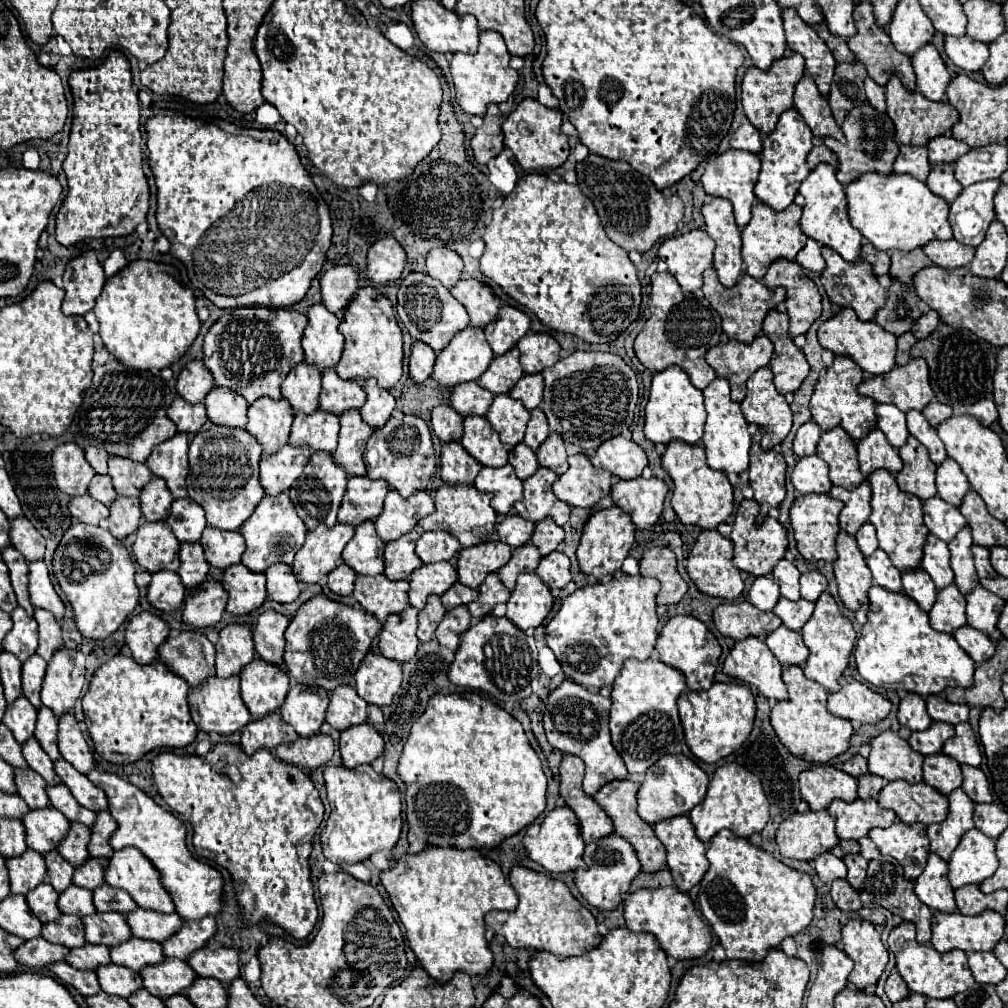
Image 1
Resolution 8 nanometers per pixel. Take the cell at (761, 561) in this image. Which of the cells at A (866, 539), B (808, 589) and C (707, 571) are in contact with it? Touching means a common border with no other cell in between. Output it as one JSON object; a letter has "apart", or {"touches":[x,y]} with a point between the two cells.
{"A":"apart","B":"apart","C":{"touches":[733,555]}}

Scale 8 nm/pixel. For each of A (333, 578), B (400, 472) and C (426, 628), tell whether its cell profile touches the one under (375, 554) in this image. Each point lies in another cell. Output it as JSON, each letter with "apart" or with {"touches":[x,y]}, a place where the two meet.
{"A":{"touches":[350,568]},"B":"apart","C":"apart"}

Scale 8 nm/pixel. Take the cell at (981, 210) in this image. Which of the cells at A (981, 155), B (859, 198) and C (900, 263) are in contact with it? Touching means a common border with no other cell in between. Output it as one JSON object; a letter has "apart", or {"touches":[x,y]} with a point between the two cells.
{"A":{"touches":[981,181]},"B":{"touches":[950,222]},"C":"apart"}

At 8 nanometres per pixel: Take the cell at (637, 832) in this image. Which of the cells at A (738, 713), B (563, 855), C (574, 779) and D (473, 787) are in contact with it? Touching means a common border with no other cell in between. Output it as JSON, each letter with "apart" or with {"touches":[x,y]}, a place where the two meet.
{"A":"apart","B":"apart","C":{"touches":[605,812]},"D":"apart"}

